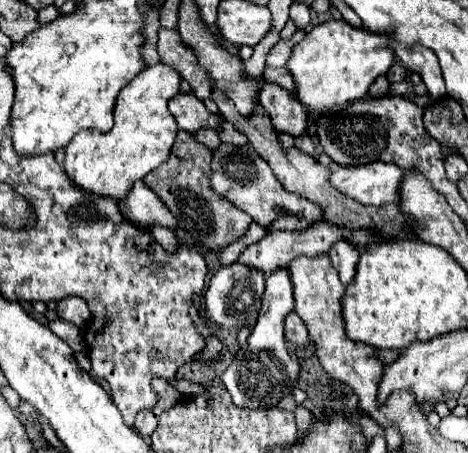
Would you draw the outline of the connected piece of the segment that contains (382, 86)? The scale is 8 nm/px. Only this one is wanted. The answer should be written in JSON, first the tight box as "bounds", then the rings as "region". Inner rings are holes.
{"bounds":[369,75,389,97],"region":[[[381,75],[379,79],[375,79],[375,83],[369,87],[369,95],[371,97],[385,97],[389,93],[389,81],[385,75]]]}

